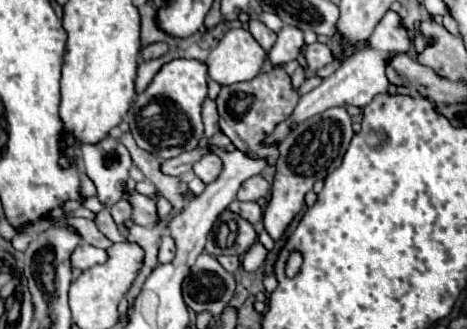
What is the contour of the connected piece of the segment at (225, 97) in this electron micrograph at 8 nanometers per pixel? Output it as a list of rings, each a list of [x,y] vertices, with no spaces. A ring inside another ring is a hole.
[[[273,68],[265,74],[255,76],[251,82],[241,82],[241,84],[231,84],[231,86],[223,86],[221,94],[217,98],[217,108],[219,108],[219,126],[221,130],[231,138],[231,142],[251,154],[251,156],[267,156],[269,164],[275,164],[277,160],[277,148],[263,148],[261,140],[265,140],[265,136],[281,122],[285,120],[293,108],[297,106],[297,92],[291,86],[291,78],[287,76],[287,72],[283,68]],[[251,96],[251,106],[237,116],[237,98]]]

